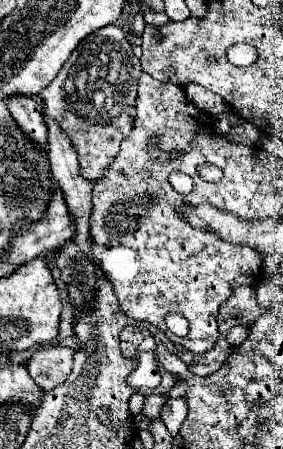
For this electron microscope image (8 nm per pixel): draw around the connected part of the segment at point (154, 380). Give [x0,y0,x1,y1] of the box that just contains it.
[128,353,160,389]

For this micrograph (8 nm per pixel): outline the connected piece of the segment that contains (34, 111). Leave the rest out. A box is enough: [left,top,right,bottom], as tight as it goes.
[6,95,48,149]

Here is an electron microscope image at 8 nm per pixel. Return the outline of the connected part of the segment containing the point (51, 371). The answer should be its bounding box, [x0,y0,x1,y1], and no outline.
[26,345,74,391]

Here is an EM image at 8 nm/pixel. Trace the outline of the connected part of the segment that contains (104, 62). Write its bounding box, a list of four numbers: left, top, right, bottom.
[42,25,140,181]

